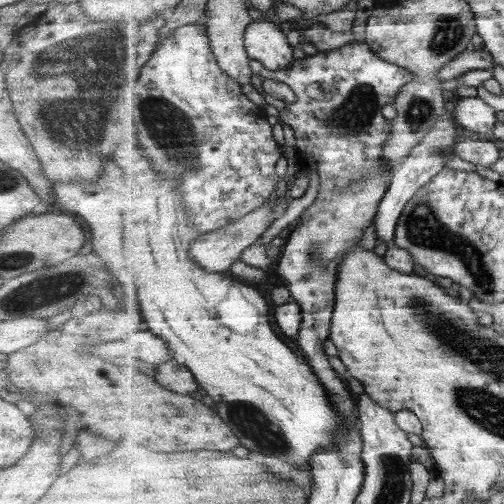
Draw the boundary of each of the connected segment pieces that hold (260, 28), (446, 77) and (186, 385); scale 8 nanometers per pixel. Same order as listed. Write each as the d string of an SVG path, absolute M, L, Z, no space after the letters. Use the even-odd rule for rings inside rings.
M253 22L245 32L244 44L250 59L263 63L271 71L279 71L291 67L296 59L293 56L295 47L287 42L287 34L273 22Z
M471 47L453 59L439 74L441 81L450 81L465 75L471 70L489 70L495 67L496 62L493 56L485 49L474 50Z
M175 358L159 364L155 378L165 388L181 394L193 394L195 390L199 390L200 384L197 382L195 375Z

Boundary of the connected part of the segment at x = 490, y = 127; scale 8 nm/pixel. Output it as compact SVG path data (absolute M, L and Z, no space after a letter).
M461 97L454 106L454 119L466 131L491 134L498 123L497 111L479 97Z

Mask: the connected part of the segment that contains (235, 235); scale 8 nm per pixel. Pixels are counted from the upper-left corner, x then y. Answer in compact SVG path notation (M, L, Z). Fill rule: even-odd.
M282 198L277 204L266 204L253 212L247 213L241 220L225 225L216 231L203 233L198 239L195 239L190 248L190 256L194 257L207 272L223 273L230 270L233 264L240 258L243 251L252 244L255 244L267 228L271 226L273 220L277 220L283 212L287 210L287 202Z

